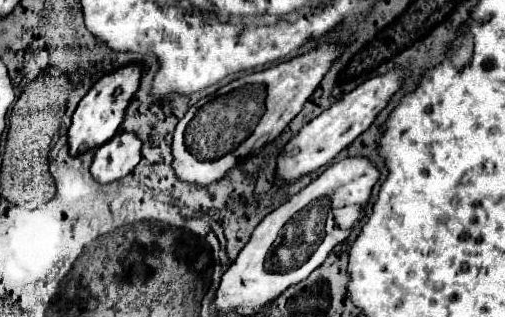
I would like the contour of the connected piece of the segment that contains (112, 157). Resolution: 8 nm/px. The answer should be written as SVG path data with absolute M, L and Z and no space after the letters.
M116 133L108 143L96 149L92 175L98 183L112 183L126 177L140 161L142 141L134 133Z

